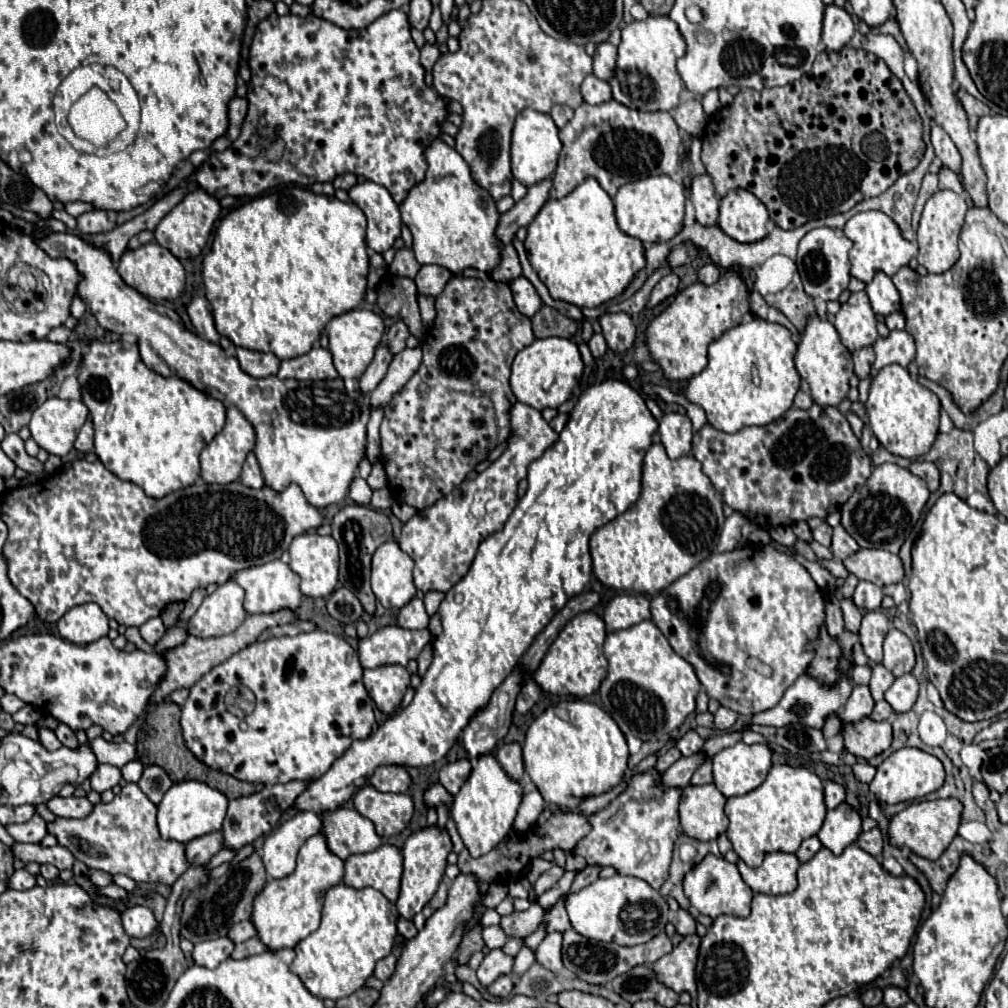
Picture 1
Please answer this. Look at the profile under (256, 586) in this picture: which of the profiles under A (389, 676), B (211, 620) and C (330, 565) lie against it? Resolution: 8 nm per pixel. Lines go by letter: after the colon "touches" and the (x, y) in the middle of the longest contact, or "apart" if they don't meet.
A: apart
B: touches (243, 592)
C: touches (297, 576)

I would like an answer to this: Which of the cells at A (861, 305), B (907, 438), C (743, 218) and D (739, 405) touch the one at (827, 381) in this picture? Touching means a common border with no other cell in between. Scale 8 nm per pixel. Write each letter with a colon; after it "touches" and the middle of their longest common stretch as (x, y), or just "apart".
A: touches (839, 337)
B: apart
C: apart
D: touches (794, 364)

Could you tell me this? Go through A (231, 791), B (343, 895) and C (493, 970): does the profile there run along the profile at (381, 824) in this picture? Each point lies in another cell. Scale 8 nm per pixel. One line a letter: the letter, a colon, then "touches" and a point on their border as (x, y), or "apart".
A: apart
B: apart
C: apart

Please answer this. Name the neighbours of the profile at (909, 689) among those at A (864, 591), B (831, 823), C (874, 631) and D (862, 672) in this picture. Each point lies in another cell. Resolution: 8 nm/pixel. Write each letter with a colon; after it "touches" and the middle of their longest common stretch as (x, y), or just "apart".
A: apart
B: apart
C: apart
D: apart

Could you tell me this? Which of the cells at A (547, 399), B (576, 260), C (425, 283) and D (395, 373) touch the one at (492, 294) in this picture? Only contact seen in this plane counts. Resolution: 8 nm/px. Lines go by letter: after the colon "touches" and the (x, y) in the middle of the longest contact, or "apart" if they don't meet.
A: touches (510, 369)
B: apart
C: touches (444, 286)
D: touches (409, 379)

